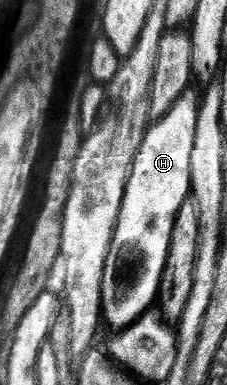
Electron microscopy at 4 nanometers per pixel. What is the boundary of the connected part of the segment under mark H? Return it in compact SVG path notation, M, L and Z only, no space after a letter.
M195 91L182 94L167 114L144 133L144 141L134 158L102 278L102 316L113 324L113 329L130 327L151 309L148 308L151 304L153 307L160 295L174 218L178 218L178 210L182 210L192 190L190 153L194 151L199 113Z

